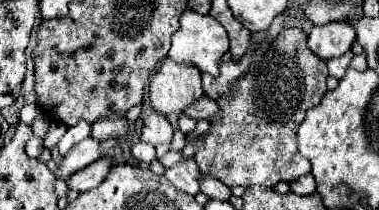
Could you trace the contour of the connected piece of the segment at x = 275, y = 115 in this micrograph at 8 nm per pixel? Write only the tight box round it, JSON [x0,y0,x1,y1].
[195,29,327,189]

